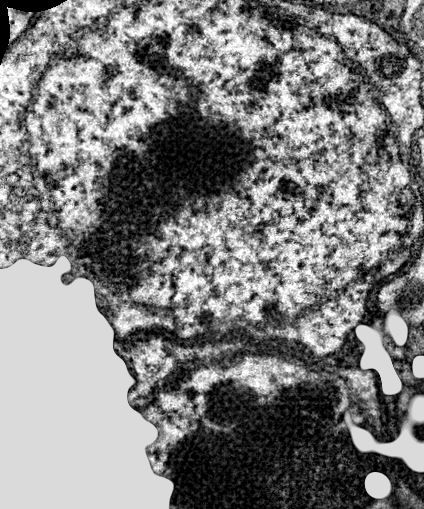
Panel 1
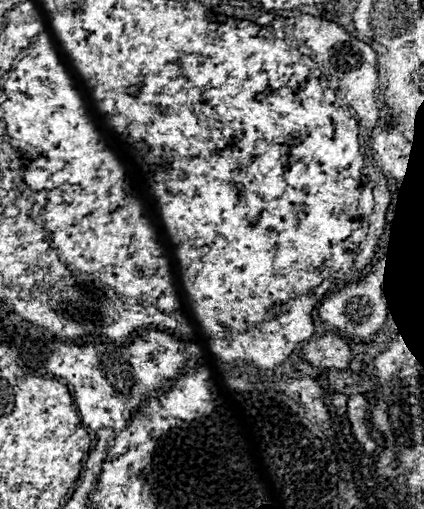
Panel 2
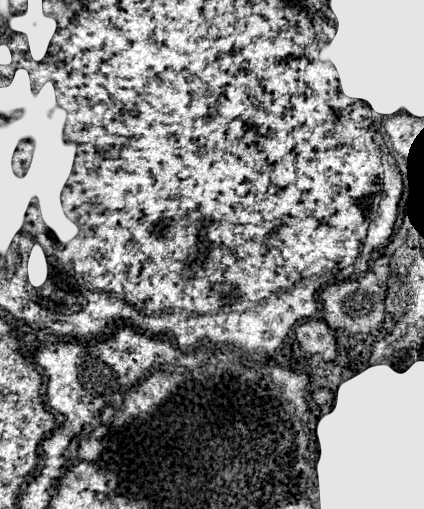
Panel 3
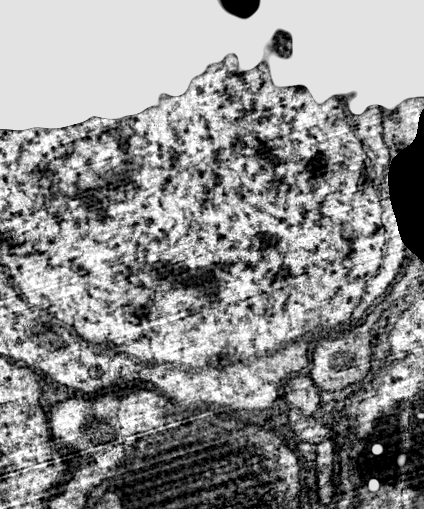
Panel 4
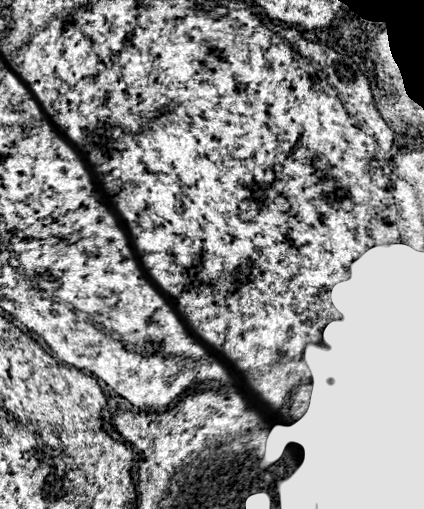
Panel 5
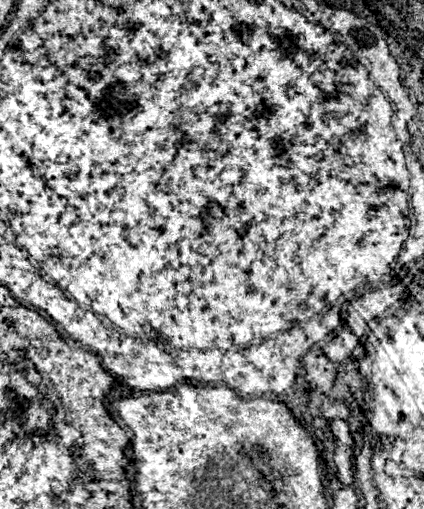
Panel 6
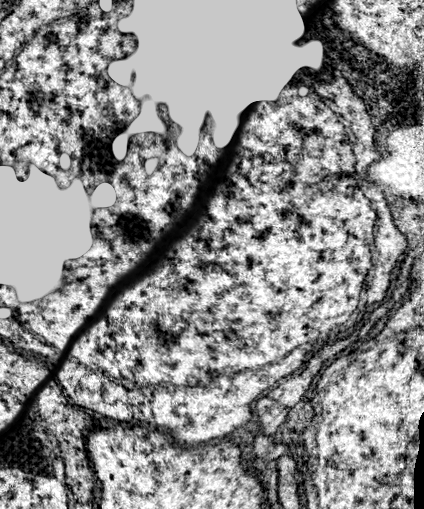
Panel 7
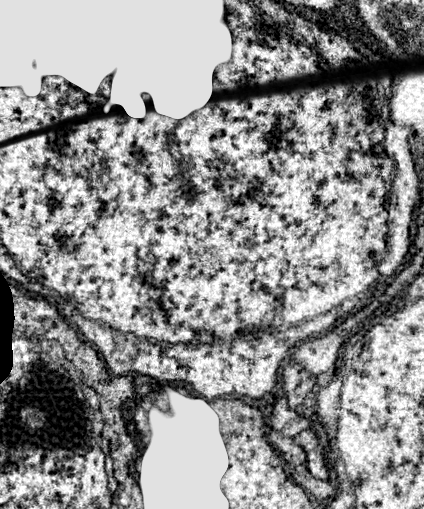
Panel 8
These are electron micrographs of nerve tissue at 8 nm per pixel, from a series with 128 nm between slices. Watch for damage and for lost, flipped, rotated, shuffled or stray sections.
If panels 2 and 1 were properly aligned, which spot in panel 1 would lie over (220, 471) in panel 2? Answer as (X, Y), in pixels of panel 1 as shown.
(227, 486)

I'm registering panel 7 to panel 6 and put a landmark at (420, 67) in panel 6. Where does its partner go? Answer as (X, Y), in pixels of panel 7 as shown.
(392, 109)

